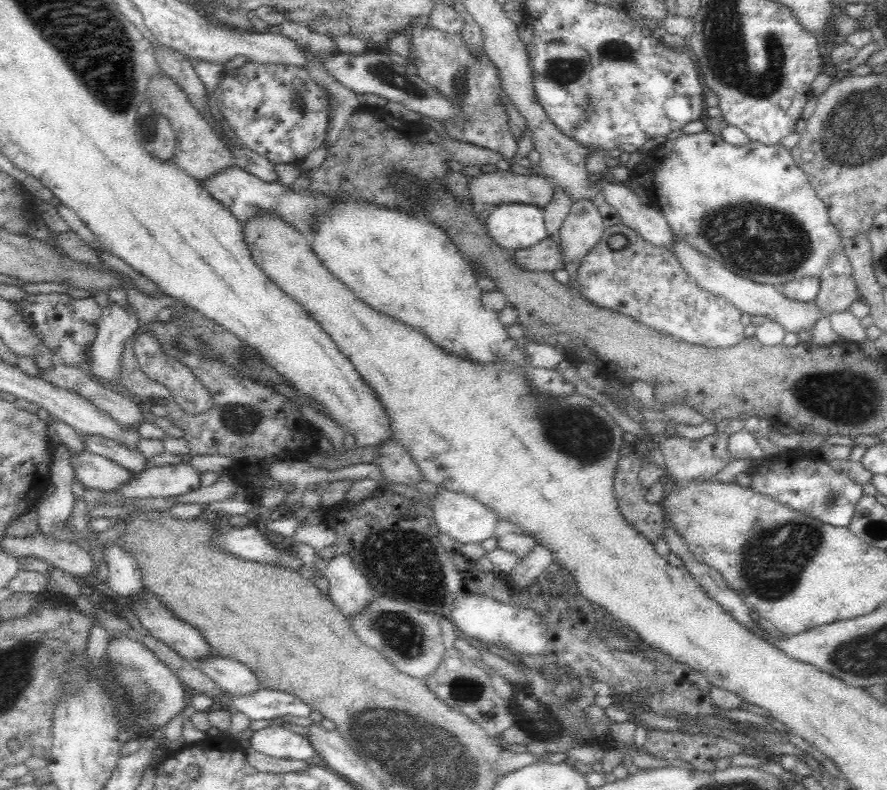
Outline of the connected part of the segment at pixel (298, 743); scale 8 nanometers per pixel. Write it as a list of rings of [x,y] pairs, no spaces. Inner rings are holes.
[[[273,725],[254,732],[250,747],[274,758],[308,760],[314,756],[314,747],[308,738],[286,730],[284,726]]]

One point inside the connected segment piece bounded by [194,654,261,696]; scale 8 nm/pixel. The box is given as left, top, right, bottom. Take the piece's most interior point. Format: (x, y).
(236, 678)

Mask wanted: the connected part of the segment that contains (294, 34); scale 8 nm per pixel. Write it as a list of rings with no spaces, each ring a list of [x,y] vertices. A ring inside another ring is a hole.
[[[284,19],[274,24],[274,26],[269,25],[268,31],[283,34],[299,42],[301,46],[307,48],[307,50],[313,52],[313,54],[326,54],[326,52],[327,54],[332,54],[332,52],[338,54],[338,52],[340,52],[338,45],[336,45],[328,35],[322,32],[312,32],[312,29],[307,26],[302,26],[290,20]]]

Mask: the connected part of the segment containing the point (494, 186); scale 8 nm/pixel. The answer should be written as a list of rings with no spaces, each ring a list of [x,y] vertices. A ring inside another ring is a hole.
[[[497,170],[492,174],[482,172],[469,178],[469,196],[472,202],[490,207],[513,202],[530,203],[543,208],[550,202],[554,184],[541,175],[526,176],[511,170]]]

